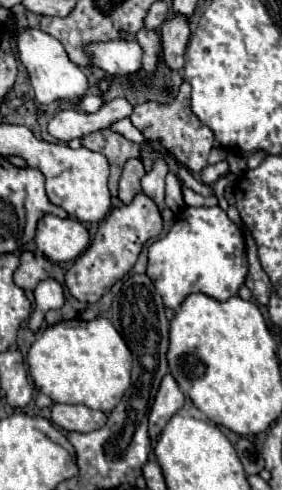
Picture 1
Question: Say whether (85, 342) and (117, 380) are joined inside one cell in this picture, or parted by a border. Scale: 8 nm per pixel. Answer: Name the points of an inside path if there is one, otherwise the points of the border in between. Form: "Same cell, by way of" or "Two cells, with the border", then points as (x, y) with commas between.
Same cell, by way of (93, 357), (102, 381)

